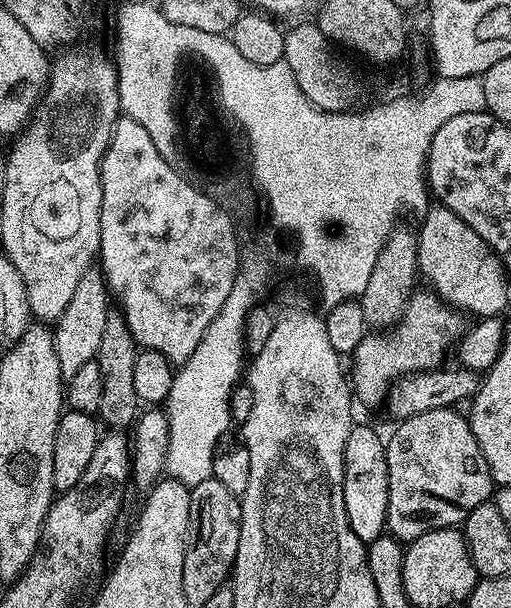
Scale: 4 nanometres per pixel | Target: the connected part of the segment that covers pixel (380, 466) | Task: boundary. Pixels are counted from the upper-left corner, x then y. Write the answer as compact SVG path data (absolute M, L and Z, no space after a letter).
M352 425L349 440L345 440L343 495L345 516L349 516L349 528L353 528L353 532L365 544L380 538L387 530L389 464L384 435L379 435L371 426Z

